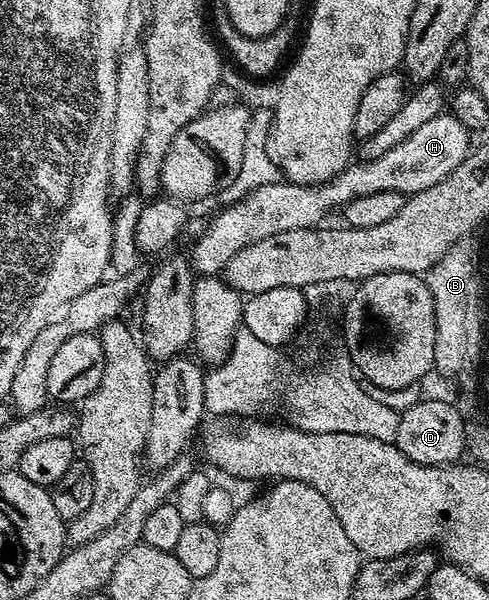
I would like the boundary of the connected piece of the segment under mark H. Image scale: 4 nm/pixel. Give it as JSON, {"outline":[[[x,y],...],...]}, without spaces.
{"outline":[[[451,112],[440,114],[434,120],[429,120],[413,132],[411,136],[397,144],[392,150],[385,152],[377,158],[364,159],[365,162],[353,162],[331,181],[323,185],[303,186],[290,182],[278,182],[265,185],[247,194],[238,202],[226,205],[208,226],[192,252],[189,252],[190,266],[196,277],[216,277],[230,260],[231,256],[237,254],[243,248],[257,243],[259,240],[267,239],[269,236],[278,235],[281,232],[295,231],[297,228],[316,227],[329,211],[344,207],[352,199],[367,196],[374,192],[395,191],[406,196],[426,191],[432,185],[437,184],[451,174],[466,159],[472,149],[471,132],[463,124],[459,123],[457,117]]]}

